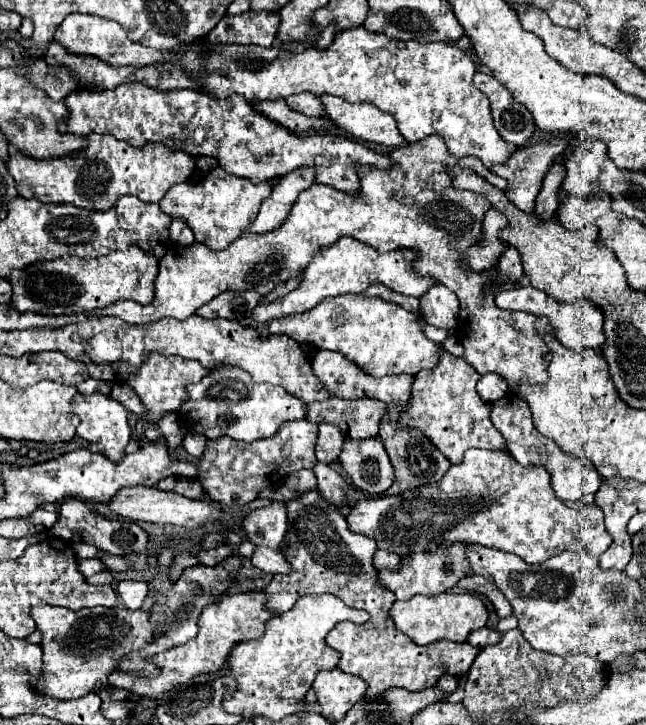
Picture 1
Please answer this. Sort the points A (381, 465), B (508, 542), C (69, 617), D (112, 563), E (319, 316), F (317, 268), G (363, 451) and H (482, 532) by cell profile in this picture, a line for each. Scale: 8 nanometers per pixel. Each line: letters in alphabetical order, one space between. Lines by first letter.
A G
B H
C
D
E
F

